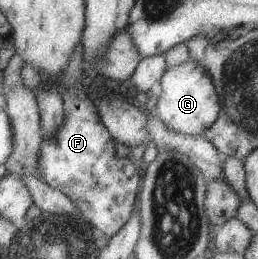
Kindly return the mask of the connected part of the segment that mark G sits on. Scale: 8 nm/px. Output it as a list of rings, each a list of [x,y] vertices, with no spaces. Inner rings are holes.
[[[188,59],[186,62],[170,66],[159,80],[161,89],[154,105],[153,113],[168,130],[188,136],[201,136],[204,129],[214,124],[219,115],[219,100],[207,70]]]

